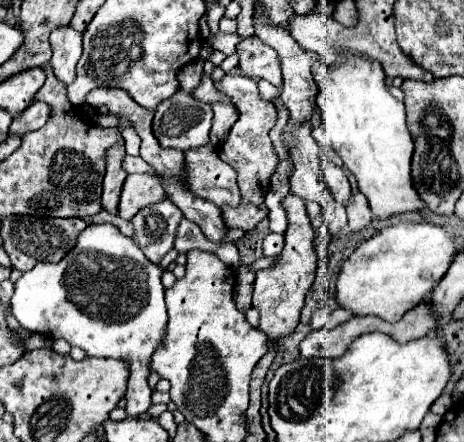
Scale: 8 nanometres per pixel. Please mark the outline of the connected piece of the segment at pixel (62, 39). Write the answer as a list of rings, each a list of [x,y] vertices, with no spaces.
[[[70,24],[58,26],[50,34],[50,46],[52,46],[52,68],[56,72],[56,78],[64,84],[70,84],[76,74],[76,62],[82,56],[82,34],[74,30]]]

